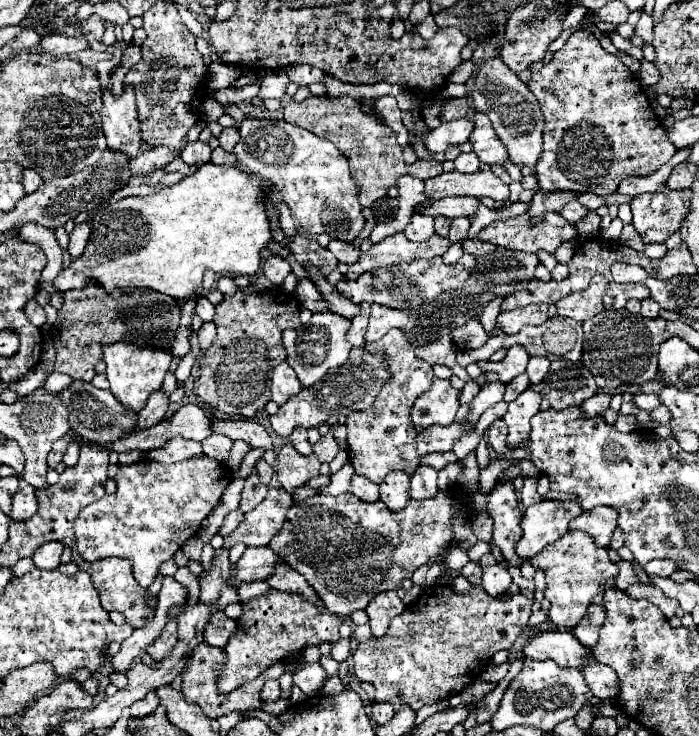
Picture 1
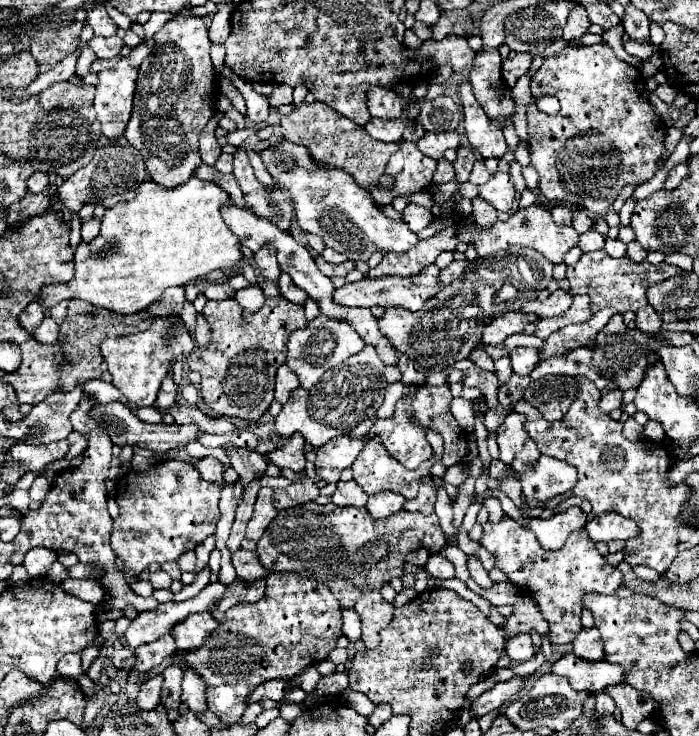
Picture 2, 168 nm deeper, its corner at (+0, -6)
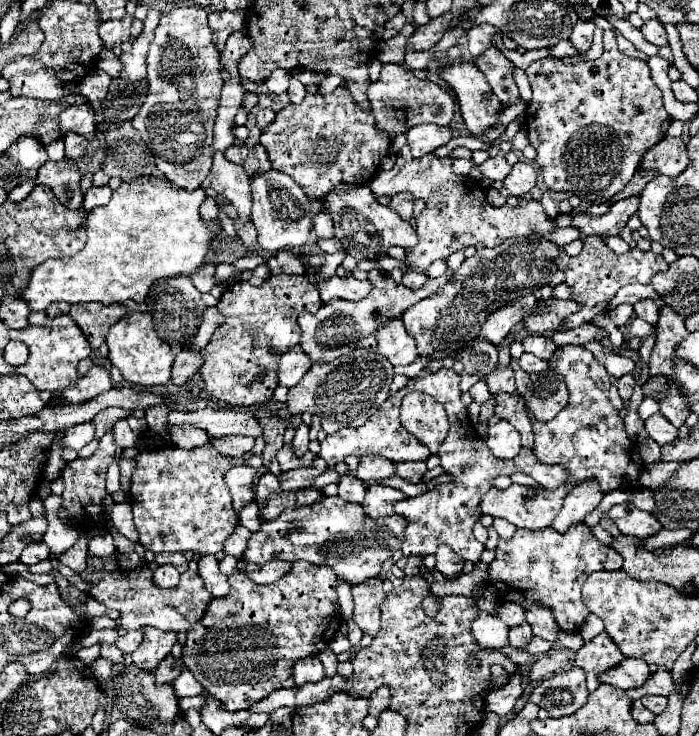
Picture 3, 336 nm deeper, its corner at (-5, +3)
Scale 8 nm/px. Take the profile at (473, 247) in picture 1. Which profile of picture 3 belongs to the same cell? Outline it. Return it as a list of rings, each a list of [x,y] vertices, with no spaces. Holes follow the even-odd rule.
[[[377,269],[367,272],[367,278],[373,282],[373,288],[367,298],[359,302],[347,302],[347,300],[331,300],[319,308],[317,314],[307,314],[303,312],[299,316],[299,326],[301,326],[301,348],[305,354],[311,358],[311,362],[333,362],[335,358],[341,356],[343,346],[355,346],[355,348],[377,348],[375,340],[375,328],[379,318],[401,318],[401,314],[413,306],[415,302],[423,300],[425,296],[431,296],[439,292],[451,278],[453,274],[445,272],[439,278],[429,278],[423,288],[417,292],[405,288],[403,284],[395,284],[393,278],[385,272],[379,272]]]

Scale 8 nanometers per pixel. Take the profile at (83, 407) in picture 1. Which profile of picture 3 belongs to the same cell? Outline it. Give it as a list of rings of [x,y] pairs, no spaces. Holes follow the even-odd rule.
[[[203,408],[195,412],[171,412],[167,416],[167,432],[169,426],[197,426],[205,430],[211,438],[221,436],[253,436],[261,434],[261,426],[253,412],[249,410],[215,410]]]

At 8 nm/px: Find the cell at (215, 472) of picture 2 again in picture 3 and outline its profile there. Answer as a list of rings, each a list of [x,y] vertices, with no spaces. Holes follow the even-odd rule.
[[[245,464],[243,466],[231,466],[225,472],[225,482],[227,482],[231,496],[233,496],[235,514],[239,514],[247,502],[255,500],[253,488],[251,488],[255,474],[257,474],[257,470],[251,466],[245,466]]]

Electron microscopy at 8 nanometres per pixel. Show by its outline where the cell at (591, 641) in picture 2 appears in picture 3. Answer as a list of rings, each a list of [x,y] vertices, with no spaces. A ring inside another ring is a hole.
[[[603,630],[593,640],[585,642],[583,648],[577,650],[575,666],[587,670],[585,672],[587,674],[587,688],[589,688],[589,692],[593,692],[599,686],[599,680],[597,680],[599,670],[613,668],[621,660],[623,660],[623,654],[617,650],[617,644]]]

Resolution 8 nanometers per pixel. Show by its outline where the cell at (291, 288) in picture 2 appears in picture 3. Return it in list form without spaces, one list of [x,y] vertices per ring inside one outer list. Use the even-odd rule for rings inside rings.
[[[277,252],[267,262],[271,274],[305,274],[303,264],[291,252]]]

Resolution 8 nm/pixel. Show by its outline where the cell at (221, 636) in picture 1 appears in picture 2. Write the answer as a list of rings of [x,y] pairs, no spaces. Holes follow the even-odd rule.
[[[194,613],[188,615],[184,621],[176,623],[170,629],[170,635],[176,641],[178,651],[188,651],[194,647],[200,647],[200,643],[204,643],[204,639],[208,639],[208,635],[216,629],[218,621],[208,613]]]

